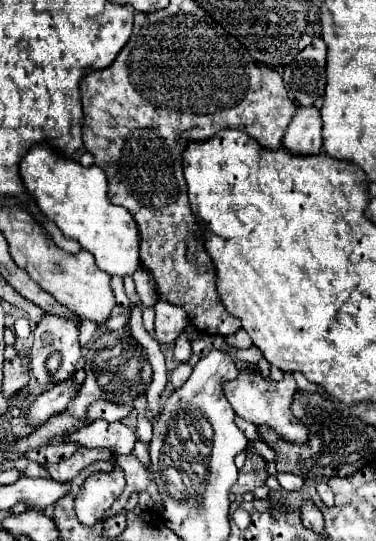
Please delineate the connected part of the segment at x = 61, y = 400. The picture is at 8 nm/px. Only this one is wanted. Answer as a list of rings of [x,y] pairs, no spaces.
[[[64,381],[64,383],[54,385],[52,389],[44,391],[42,395],[38,395],[26,413],[28,425],[42,425],[56,411],[64,411],[64,407],[76,397],[78,389],[80,387],[74,387],[70,381]]]

